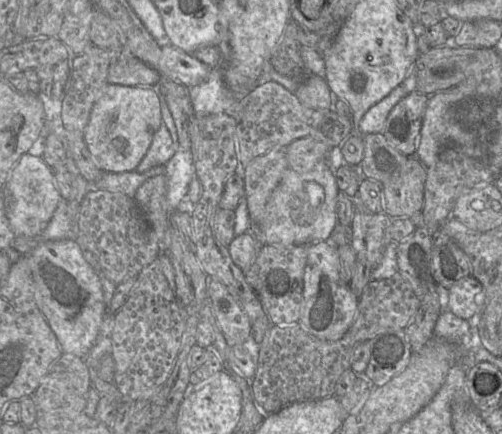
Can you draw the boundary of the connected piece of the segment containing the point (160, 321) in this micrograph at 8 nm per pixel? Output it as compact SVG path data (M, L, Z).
M158 259L145 266L137 276L123 306L114 314L112 356L115 363L113 383L124 401L152 399L170 376L186 329L188 309L177 300L162 272Z

